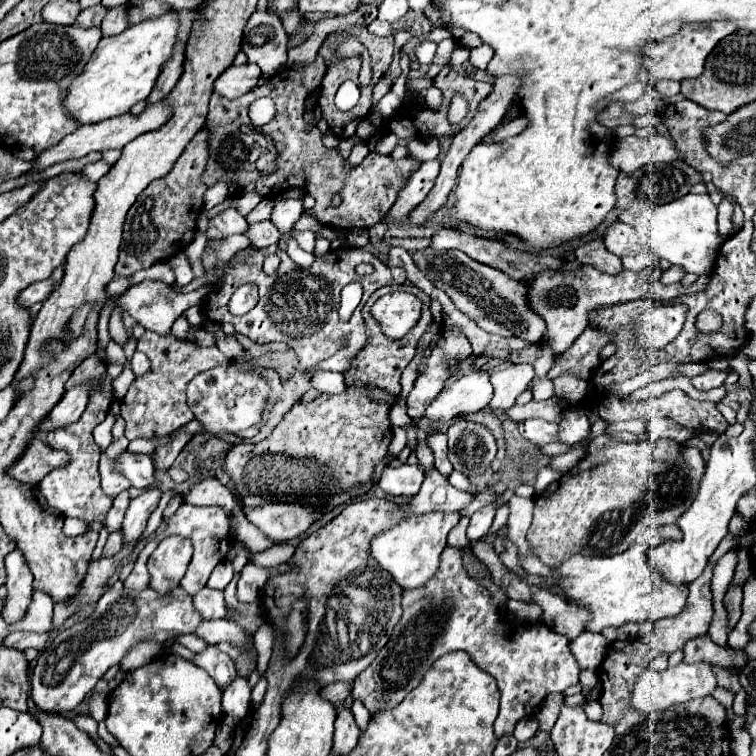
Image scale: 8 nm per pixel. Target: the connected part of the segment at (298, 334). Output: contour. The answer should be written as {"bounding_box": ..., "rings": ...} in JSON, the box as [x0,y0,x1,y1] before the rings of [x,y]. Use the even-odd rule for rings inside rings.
{"bounding_box":[200,245,406,443],"rings":[[[280,245],[256,249],[254,253],[250,253],[250,257],[246,257],[246,261],[234,263],[228,269],[228,273],[222,277],[222,283],[216,285],[200,303],[202,315],[206,315],[210,321],[232,323],[238,333],[250,337],[254,343],[260,343],[260,345],[272,343],[272,341],[282,341],[282,343],[290,345],[298,357],[294,375],[282,383],[284,389],[282,389],[278,401],[272,405],[268,421],[258,431],[258,435],[254,435],[252,439],[242,439],[242,443],[262,441],[272,431],[272,427],[278,425],[282,415],[292,407],[294,399],[298,399],[298,395],[304,395],[310,389],[310,373],[314,369],[328,369],[328,371],[340,371],[340,373],[346,371],[346,367],[350,367],[350,361],[358,355],[358,351],[362,347],[366,347],[366,335],[364,335],[366,325],[360,315],[366,299],[372,295],[374,289],[387,285],[402,285],[406,280],[404,269],[400,269],[400,267],[390,269],[384,263],[380,263],[372,253],[368,253],[360,247],[340,245],[340,247],[330,249],[324,255],[314,255],[314,257],[316,257],[314,263],[306,269],[306,267],[298,267]],[[270,253],[276,253],[282,257],[276,275],[266,275],[262,271],[262,261]],[[358,263],[372,263],[376,271],[372,275],[358,277],[354,271]],[[350,281],[360,281],[364,285],[364,297],[362,297],[362,303],[358,305],[358,309],[352,313],[352,317],[348,321],[340,321],[340,317],[338,317],[340,291]],[[242,283],[258,285],[258,291],[260,291],[258,305],[245,315],[230,315],[228,299]]]}

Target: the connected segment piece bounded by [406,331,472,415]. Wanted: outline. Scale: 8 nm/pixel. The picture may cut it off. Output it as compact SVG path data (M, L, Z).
M444 331L428 357L426 367L414 381L414 389L406 397L408 415L420 415L426 405L442 391L444 383L460 369L460 363L472 357L472 347L462 333Z

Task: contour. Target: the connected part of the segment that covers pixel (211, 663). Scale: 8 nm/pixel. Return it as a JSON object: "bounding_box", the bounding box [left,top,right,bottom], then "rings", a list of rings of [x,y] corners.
{"bounding_box":[190,645,236,689],"rings":[[[208,645],[204,651],[196,653],[190,661],[202,667],[214,679],[218,689],[226,689],[236,677],[234,661],[226,653],[222,653],[216,645]]]}

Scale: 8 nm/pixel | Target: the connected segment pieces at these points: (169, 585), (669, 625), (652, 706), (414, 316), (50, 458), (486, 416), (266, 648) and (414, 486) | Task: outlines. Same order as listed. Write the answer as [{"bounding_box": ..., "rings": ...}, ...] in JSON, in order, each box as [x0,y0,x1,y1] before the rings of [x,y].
[{"bounding_box":[148,535,192,593],"rings":[[[178,535],[162,539],[148,559],[150,589],[170,593],[174,587],[178,587],[180,579],[186,573],[190,557],[192,557],[190,539]]]},{"bounding_box":[640,535,734,655],"rings":[[[726,535],[722,539],[722,543],[718,545],[718,549],[714,551],[714,555],[710,557],[710,563],[708,567],[704,569],[704,575],[694,581],[690,587],[688,587],[688,601],[686,601],[686,607],[682,613],[674,615],[674,617],[668,617],[668,619],[660,619],[660,621],[646,621],[642,627],[640,627],[640,639],[656,653],[656,655],[672,655],[674,651],[682,649],[686,645],[686,641],[690,641],[692,637],[698,637],[698,635],[706,635],[708,633],[708,625],[712,621],[712,591],[710,591],[710,581],[712,581],[712,565],[716,563],[716,559],[720,559],[724,553],[728,553],[730,549],[734,547],[734,535]]]},{"bounding_box":[630,663,716,715],"rings":[[[680,663],[674,669],[664,669],[664,671],[654,671],[648,667],[640,675],[640,681],[634,685],[634,691],[630,695],[630,705],[638,713],[654,715],[654,711],[666,711],[676,703],[686,703],[696,697],[706,697],[714,691],[714,687],[716,687],[716,677],[712,673],[712,665],[708,663],[694,663],[694,665]]]},{"bounding_box":[372,291,422,341],"rings":[[[404,291],[388,293],[372,305],[372,317],[380,323],[382,333],[390,341],[402,339],[402,335],[406,335],[418,323],[420,313],[422,301],[416,295]]]},{"bounding_box":[10,437,70,483],"rings":[[[36,437],[30,441],[18,463],[10,467],[10,475],[24,483],[40,483],[42,477],[58,467],[66,467],[66,463],[70,463],[66,453],[54,451],[44,437]]]},{"bounding_box":[470,407,504,439],"rings":[[[486,407],[482,413],[474,413],[474,415],[470,415],[470,419],[476,421],[476,423],[480,423],[480,425],[484,425],[486,429],[490,429],[490,433],[496,435],[496,439],[502,439],[502,437],[504,437],[504,431],[502,431],[500,421],[492,415],[492,411],[490,411],[488,407]]]},{"bounding_box":[253,623,274,676],"rings":[[[267,623],[262,624],[253,636],[254,647],[257,651],[257,670],[260,676],[267,670],[274,644],[274,633]]]},{"bounding_box":[380,465,424,497],"rings":[[[398,465],[398,467],[386,467],[380,479],[380,487],[394,497],[412,497],[420,491],[420,485],[424,481],[424,471],[420,465]]]}]

